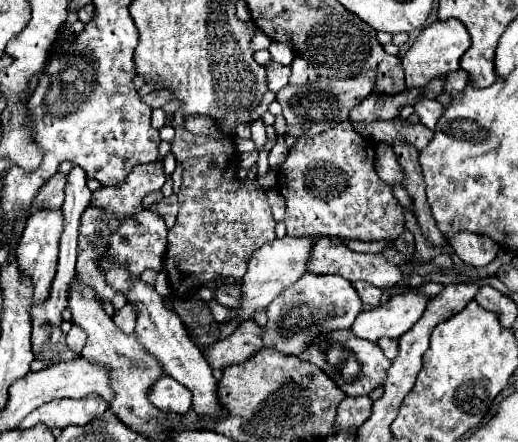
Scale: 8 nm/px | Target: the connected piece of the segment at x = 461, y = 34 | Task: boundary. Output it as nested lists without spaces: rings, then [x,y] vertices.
[[[449,19],[449,21],[435,21],[429,27],[425,27],[419,37],[413,41],[409,51],[401,57],[401,67],[405,71],[405,83],[407,87],[423,87],[437,75],[447,75],[451,71],[459,69],[459,61],[463,53],[469,49],[469,33],[463,27],[461,21]]]

